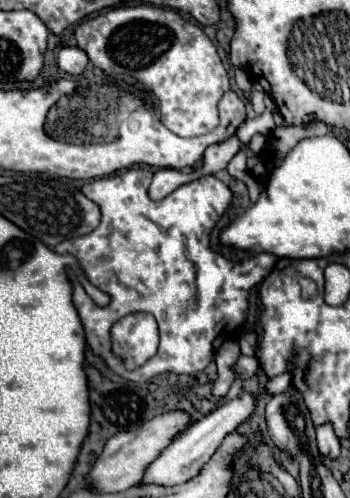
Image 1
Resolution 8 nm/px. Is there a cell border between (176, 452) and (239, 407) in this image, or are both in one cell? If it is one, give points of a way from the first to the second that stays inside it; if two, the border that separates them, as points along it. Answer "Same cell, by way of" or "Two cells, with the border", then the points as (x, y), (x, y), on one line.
Same cell, by way of (182, 456), (212, 435)

